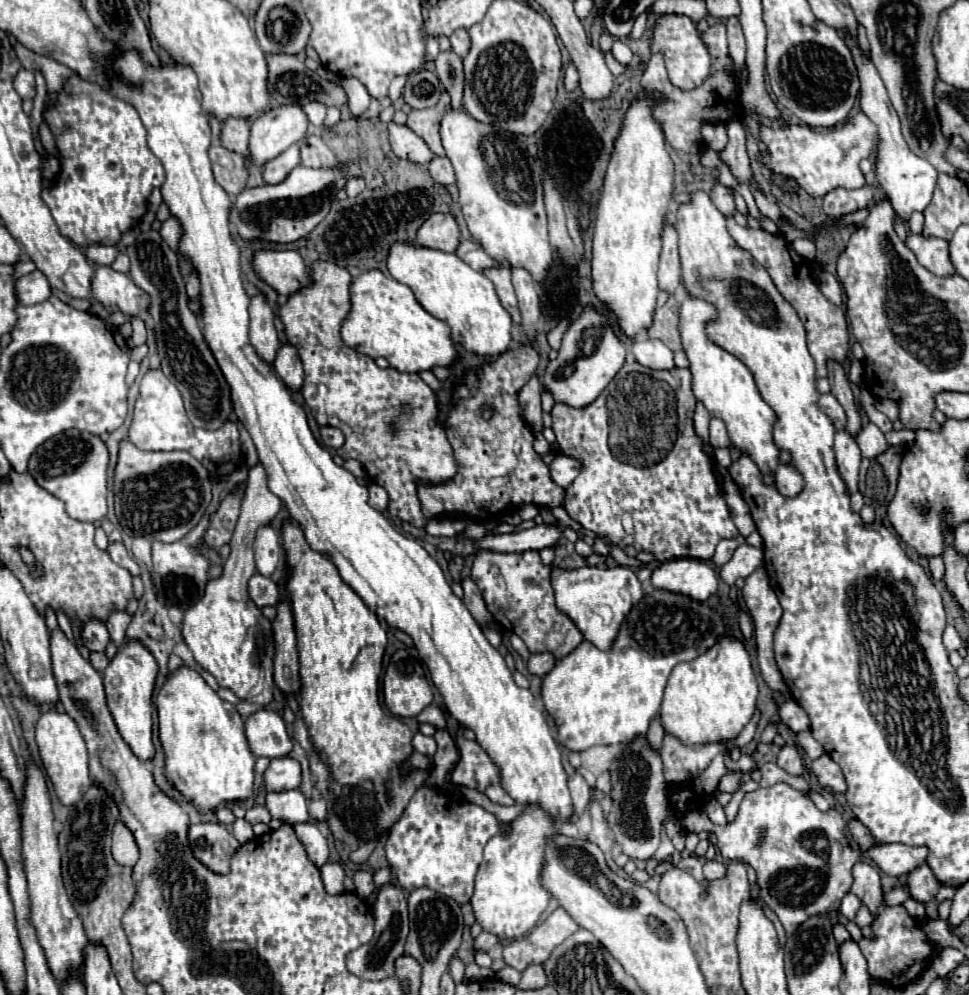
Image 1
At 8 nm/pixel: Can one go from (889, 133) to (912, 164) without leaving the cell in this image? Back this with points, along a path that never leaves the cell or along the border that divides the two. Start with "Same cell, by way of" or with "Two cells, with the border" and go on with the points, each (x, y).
Same cell, by way of (898, 149)

